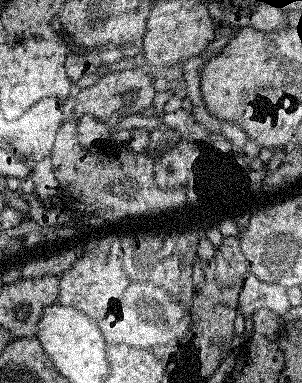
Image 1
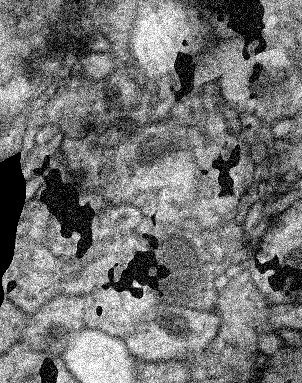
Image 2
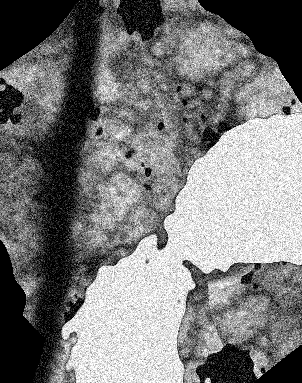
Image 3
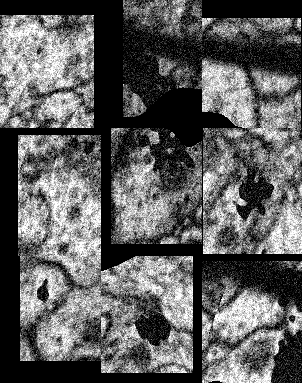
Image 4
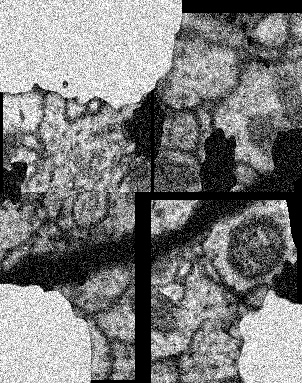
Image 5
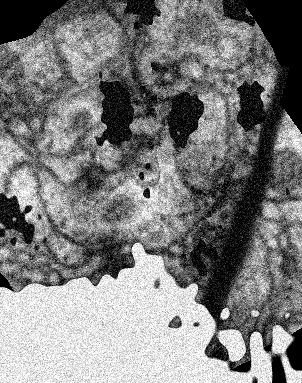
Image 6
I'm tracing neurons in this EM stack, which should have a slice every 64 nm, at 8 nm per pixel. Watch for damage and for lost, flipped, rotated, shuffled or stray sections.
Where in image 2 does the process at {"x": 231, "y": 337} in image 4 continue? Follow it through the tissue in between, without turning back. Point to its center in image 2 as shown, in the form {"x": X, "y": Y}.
{"x": 2, "y": 375}

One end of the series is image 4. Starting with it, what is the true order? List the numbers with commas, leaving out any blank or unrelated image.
4, 5, 2, 3, 1, 6

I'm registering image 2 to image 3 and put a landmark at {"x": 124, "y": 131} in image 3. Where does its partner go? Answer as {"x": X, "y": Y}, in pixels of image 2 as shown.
{"x": 219, "y": 126}

